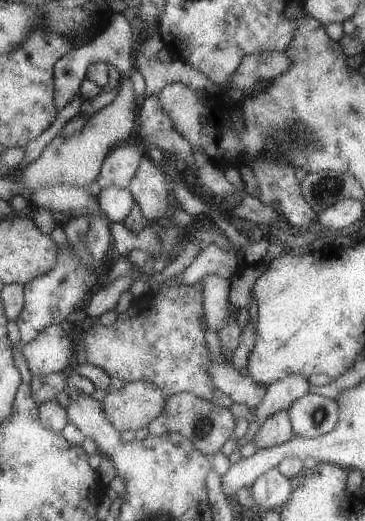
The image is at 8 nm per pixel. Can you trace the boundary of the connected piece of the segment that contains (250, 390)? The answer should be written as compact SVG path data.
M213 362L211 373L220 390L228 393L236 403L246 403L254 412L268 394L268 385L257 383L246 371L237 370L234 365Z

